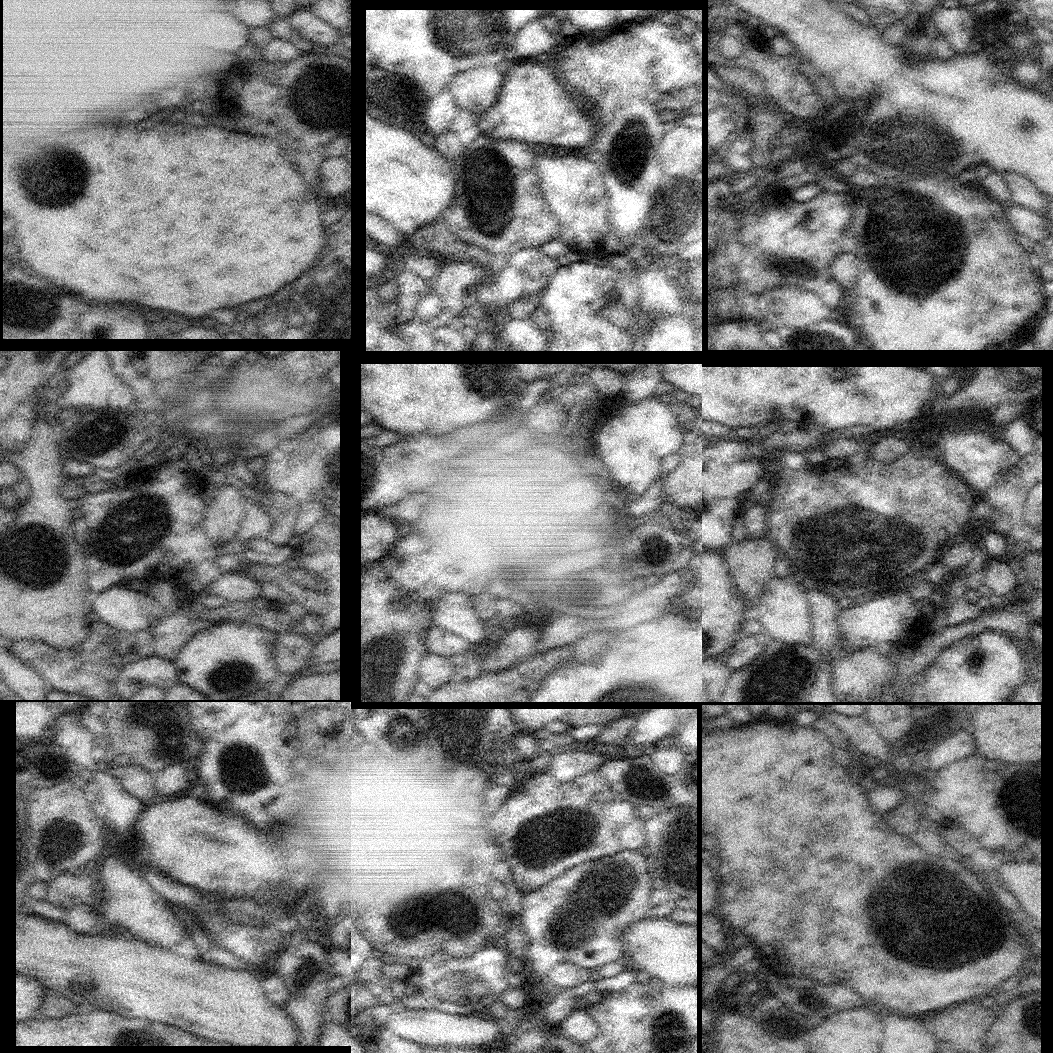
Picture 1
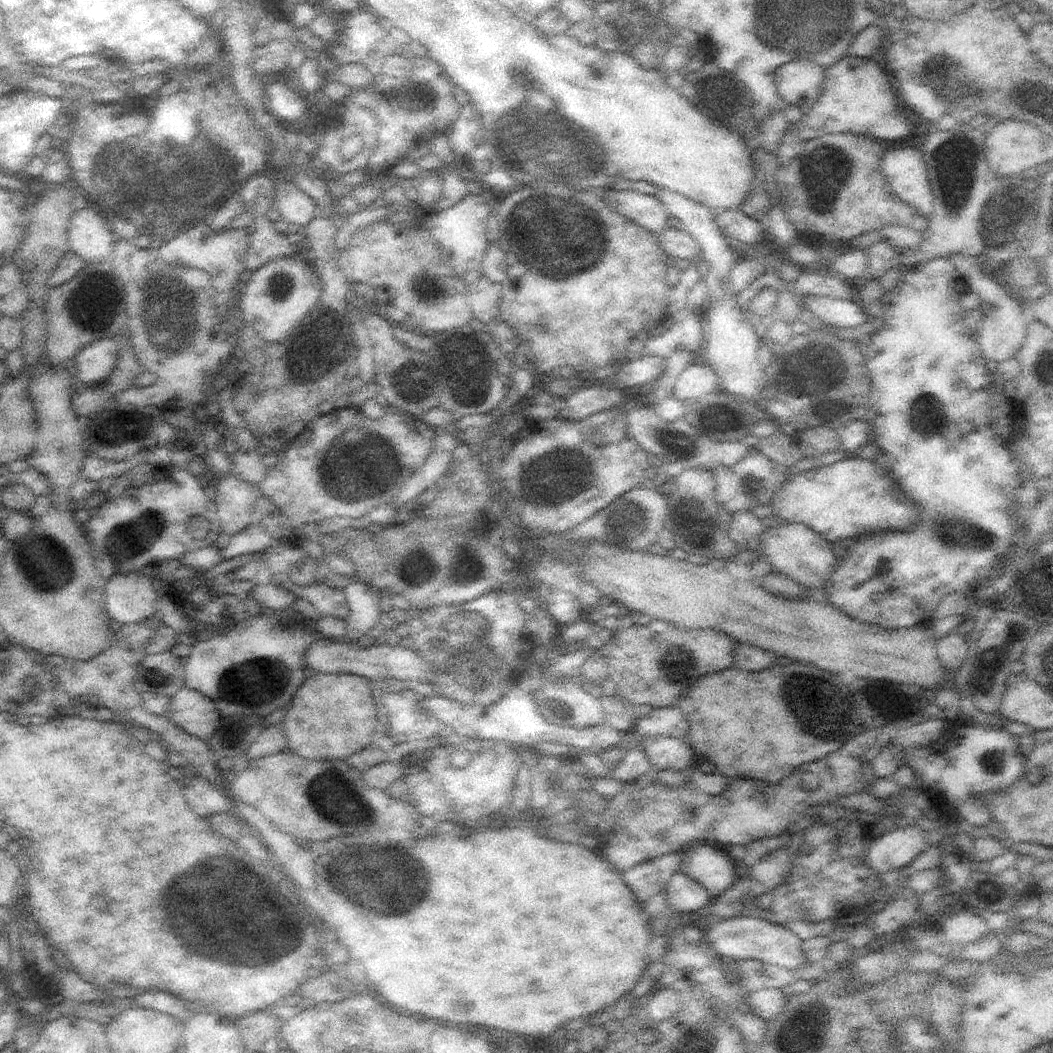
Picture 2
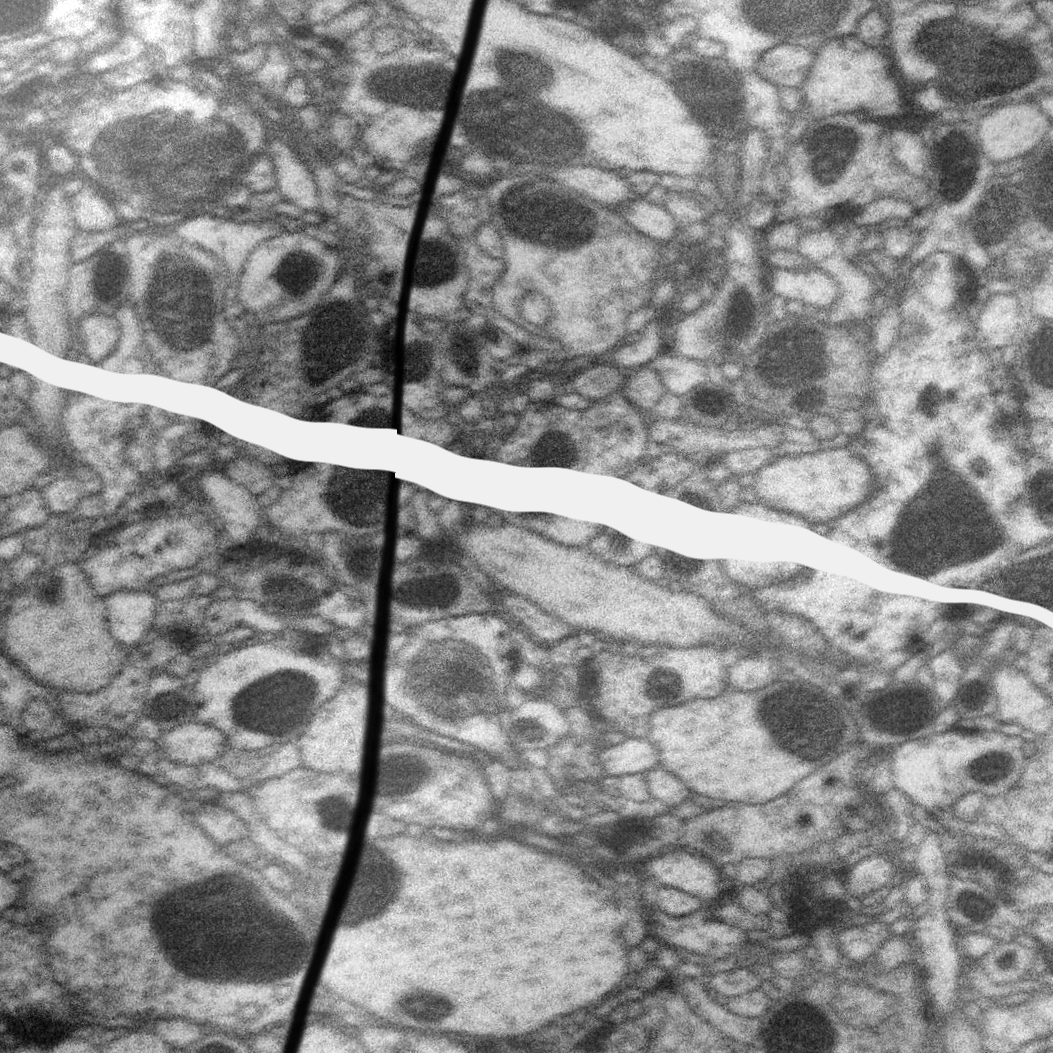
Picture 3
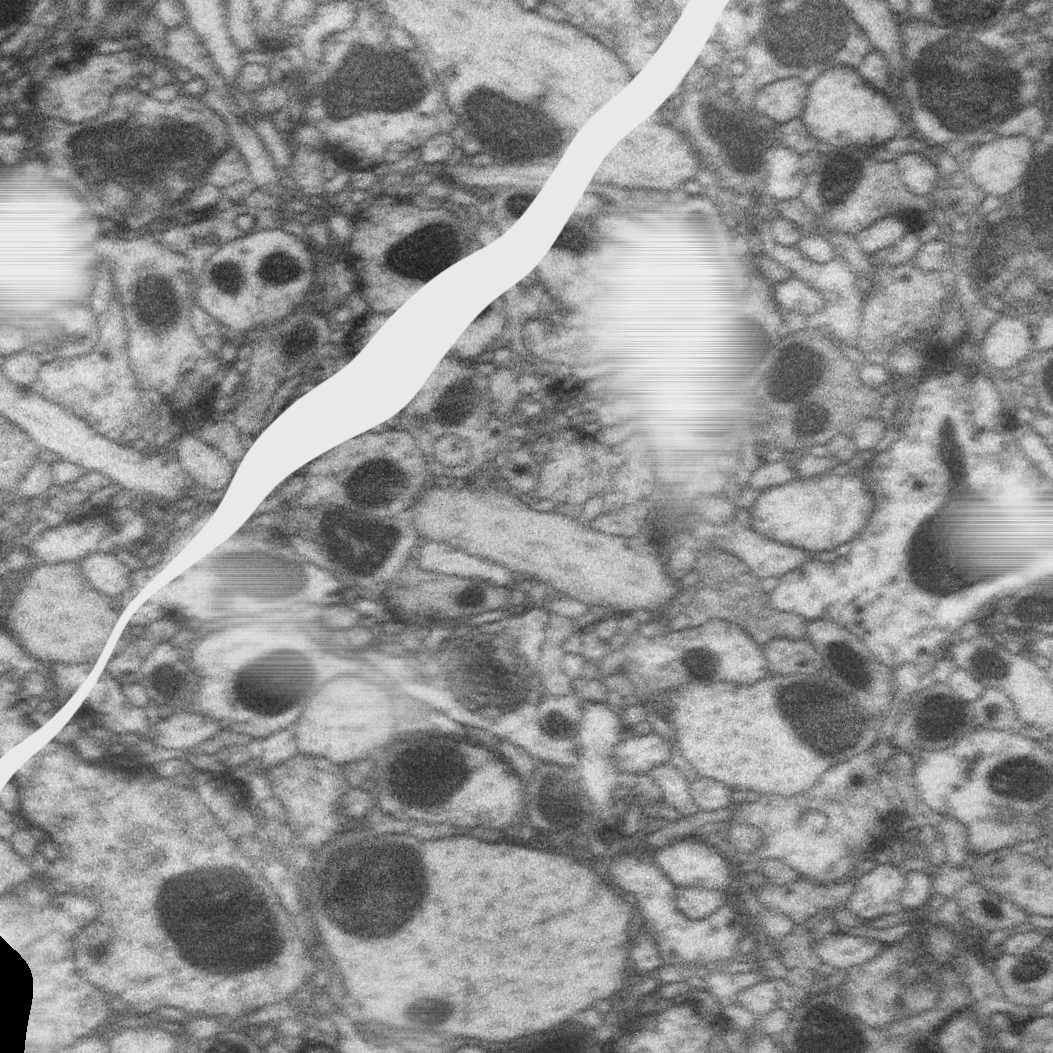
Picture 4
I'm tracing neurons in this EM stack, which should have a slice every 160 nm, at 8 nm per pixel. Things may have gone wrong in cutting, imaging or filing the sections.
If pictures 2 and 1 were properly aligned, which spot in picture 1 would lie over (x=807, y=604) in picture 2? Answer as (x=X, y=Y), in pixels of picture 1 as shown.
(x=120, y=948)

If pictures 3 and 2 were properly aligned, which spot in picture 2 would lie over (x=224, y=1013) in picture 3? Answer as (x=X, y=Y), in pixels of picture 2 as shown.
(x=216, y=992)

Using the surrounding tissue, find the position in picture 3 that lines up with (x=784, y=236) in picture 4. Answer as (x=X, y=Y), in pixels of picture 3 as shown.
(x=772, y=210)

